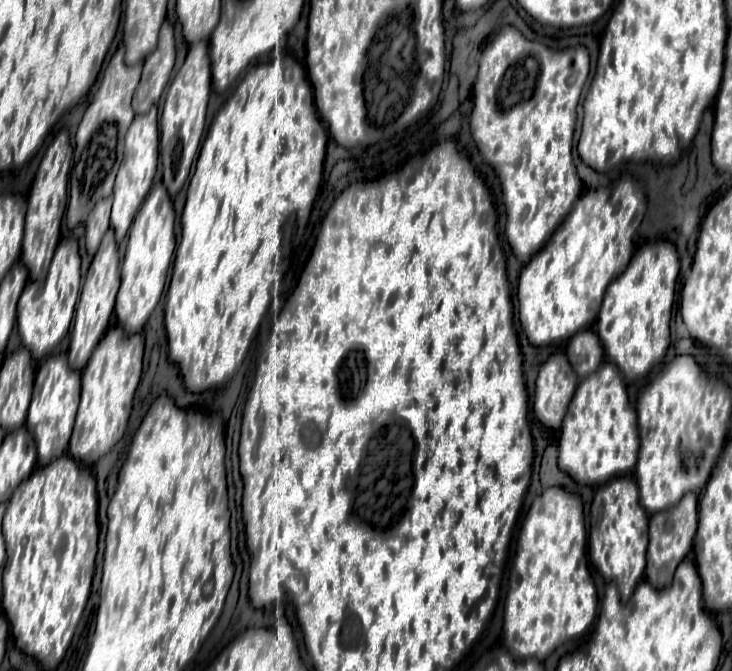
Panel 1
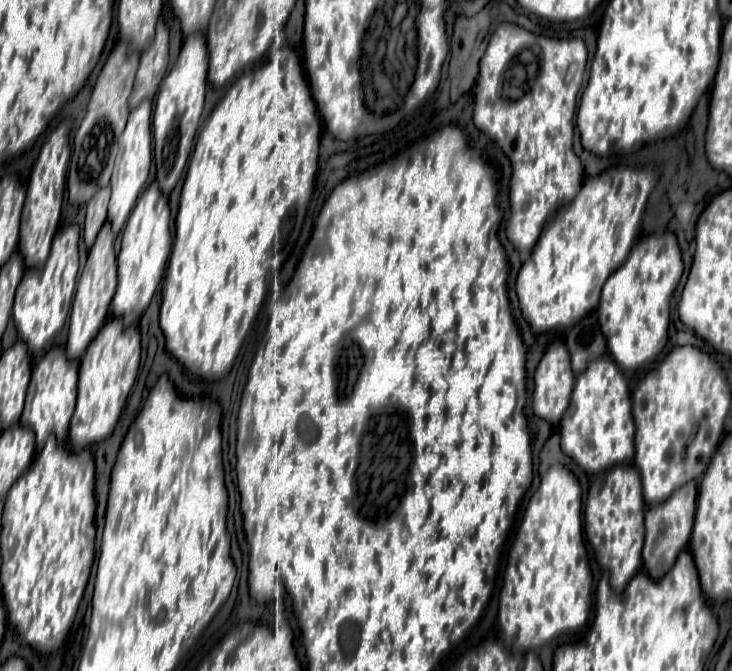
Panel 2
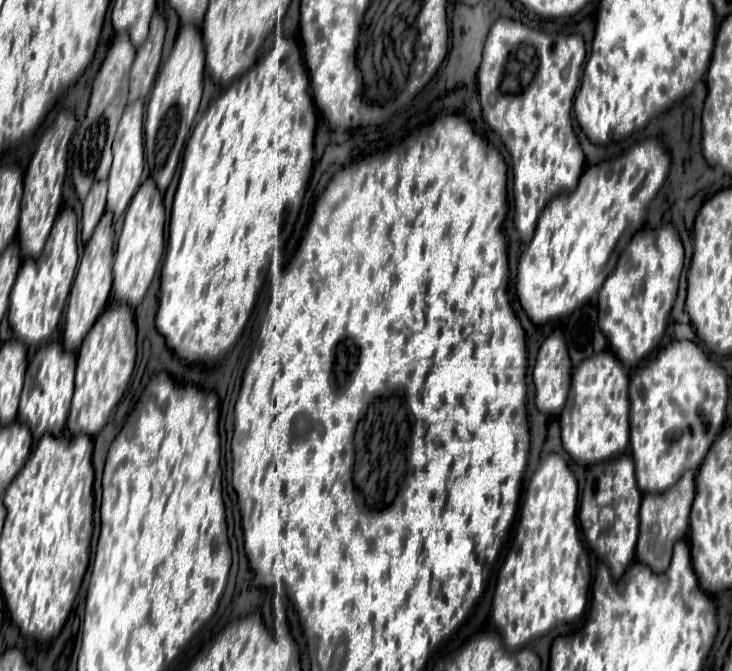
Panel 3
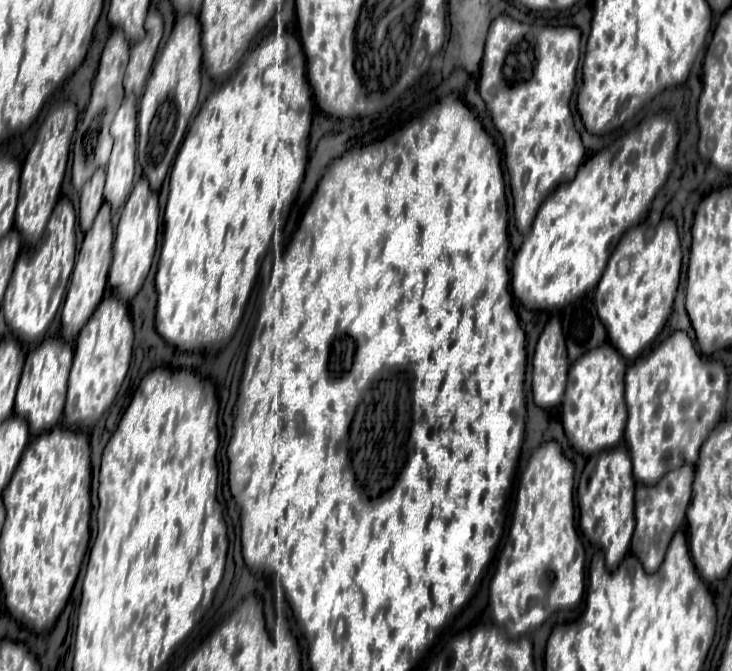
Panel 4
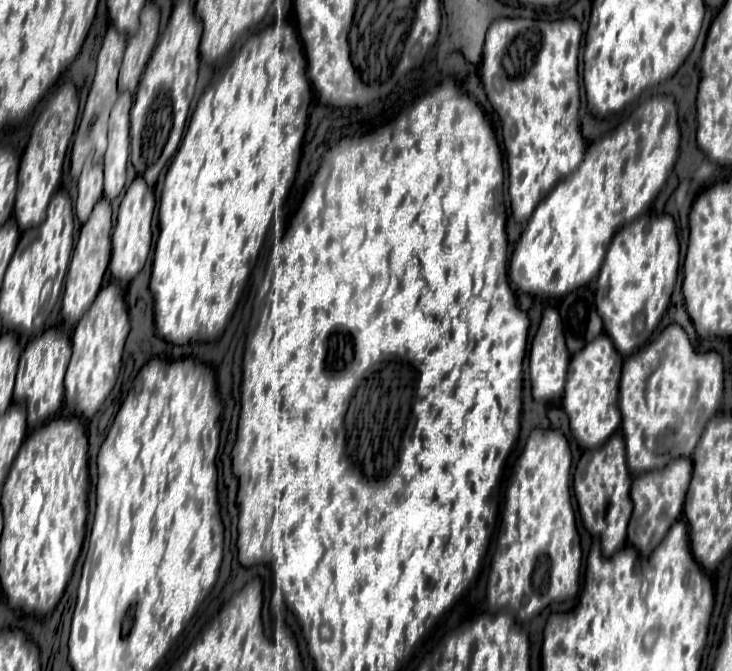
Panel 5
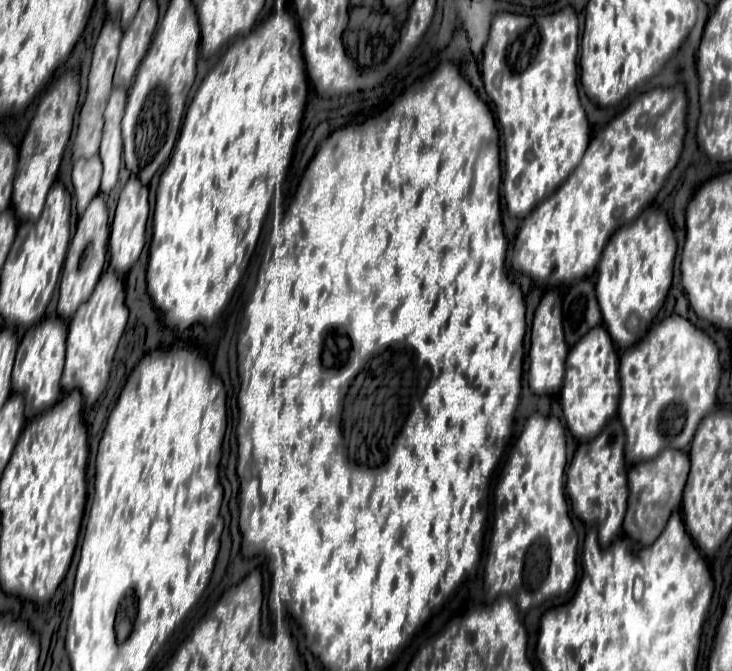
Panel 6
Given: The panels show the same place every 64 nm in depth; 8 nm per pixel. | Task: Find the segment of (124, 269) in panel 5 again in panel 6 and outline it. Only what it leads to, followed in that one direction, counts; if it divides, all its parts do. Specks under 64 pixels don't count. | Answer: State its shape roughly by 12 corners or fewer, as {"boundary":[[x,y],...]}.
{"boundary":[[132,174],[120,192],[108,252],[126,276],[146,242],[148,190]]}

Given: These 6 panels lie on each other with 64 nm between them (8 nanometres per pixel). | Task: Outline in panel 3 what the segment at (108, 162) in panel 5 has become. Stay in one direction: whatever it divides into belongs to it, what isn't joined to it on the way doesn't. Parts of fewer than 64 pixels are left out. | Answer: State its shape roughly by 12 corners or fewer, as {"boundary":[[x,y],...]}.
{"boundary":[[144,102],[124,108],[108,176],[108,210],[120,218],[144,168]]}

